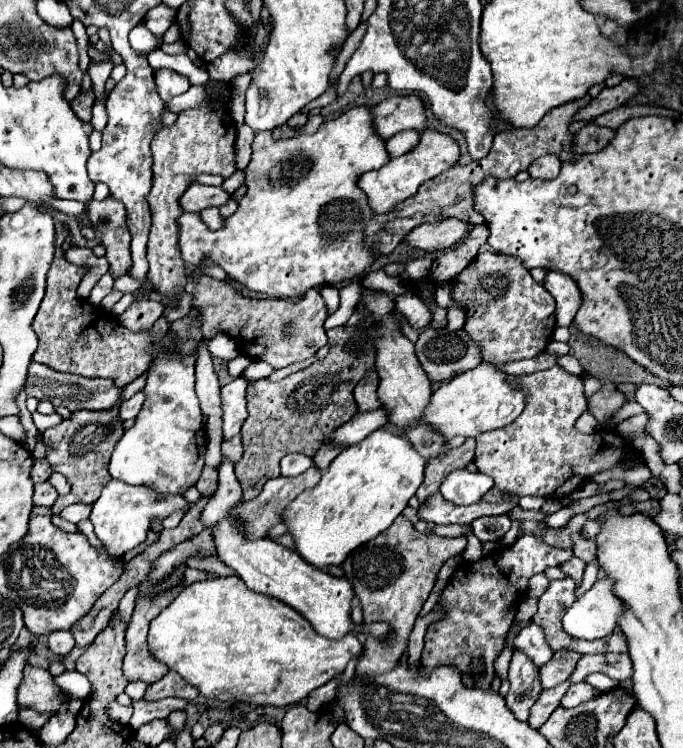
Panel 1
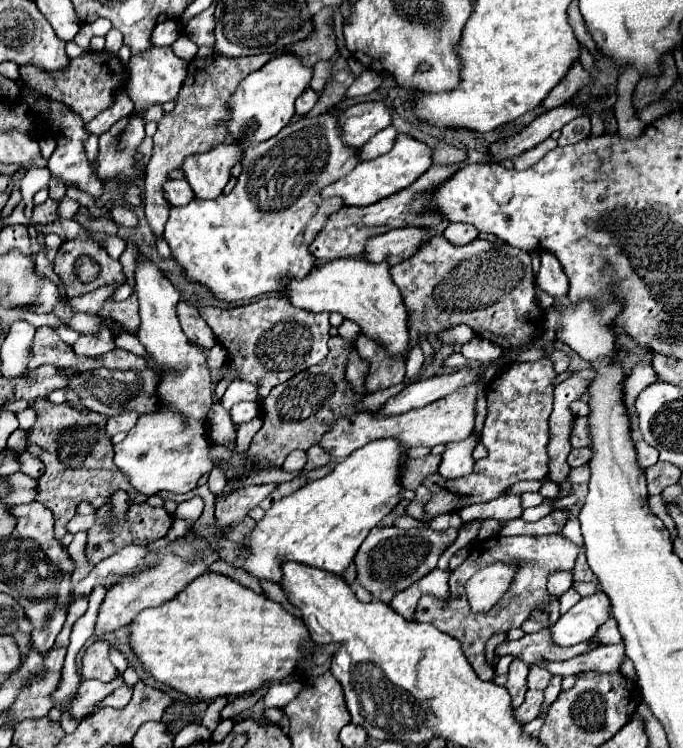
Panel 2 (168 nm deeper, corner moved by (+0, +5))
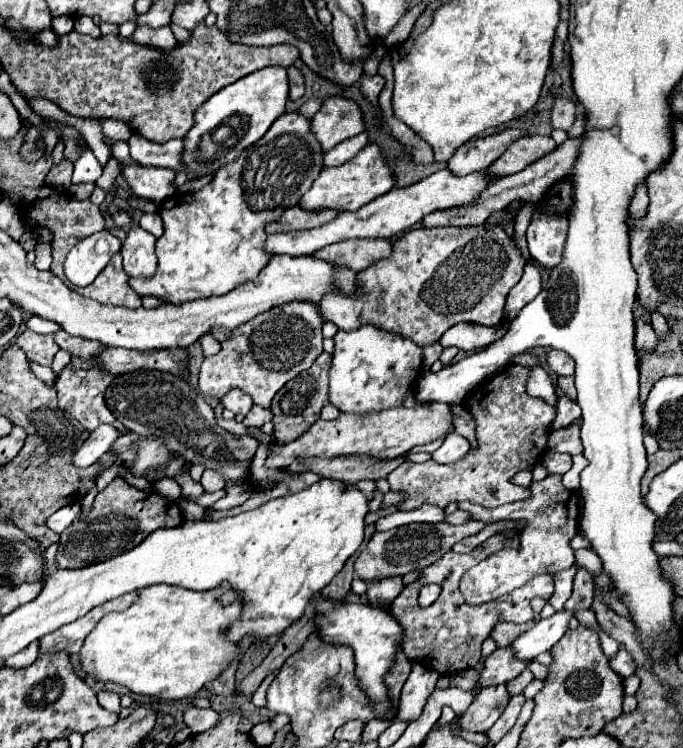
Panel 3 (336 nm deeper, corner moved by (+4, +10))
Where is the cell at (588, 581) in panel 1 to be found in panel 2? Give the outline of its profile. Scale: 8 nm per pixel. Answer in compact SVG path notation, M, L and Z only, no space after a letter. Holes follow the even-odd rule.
M568 589L568 593L564 593L560 597L560 613L566 613L578 599L580 599L580 595L574 589Z

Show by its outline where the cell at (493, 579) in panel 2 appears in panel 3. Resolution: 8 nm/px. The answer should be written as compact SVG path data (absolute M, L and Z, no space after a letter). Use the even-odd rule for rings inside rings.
M548 474L544 480L532 482L530 490L532 490L530 500L504 504L492 510L468 501L458 503L459 509L466 510L474 520L482 520L486 524L506 518L518 518L526 522L524 536L520 539L518 550L503 548L464 574L464 578L460 580L460 592L468 604L484 604L496 600L512 592L514 588L520 588L524 582L528 582L538 574L554 576L560 570L566 570L574 564L574 550L570 546L570 540L578 532L578 516L580 516L578 492L564 488L560 474Z

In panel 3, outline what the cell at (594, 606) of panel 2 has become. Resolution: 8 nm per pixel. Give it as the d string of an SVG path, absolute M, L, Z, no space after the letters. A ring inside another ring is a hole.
M562 610L552 614L546 620L538 620L534 628L522 632L520 636L516 636L510 644L514 658L520 660L534 660L538 654L550 650L568 630L568 620L570 620L570 612Z

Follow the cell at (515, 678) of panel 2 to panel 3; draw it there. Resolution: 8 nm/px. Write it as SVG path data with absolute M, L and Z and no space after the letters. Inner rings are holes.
M490 686L480 690L480 694L474 698L474 702L464 712L460 726L466 732L486 732L504 712L510 696L506 692L506 686Z

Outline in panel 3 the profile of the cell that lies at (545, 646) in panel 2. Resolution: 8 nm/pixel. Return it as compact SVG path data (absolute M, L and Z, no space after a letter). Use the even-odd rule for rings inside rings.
M510 646L506 648L496 648L486 660L484 660L484 670L480 672L480 678L476 680L474 690L478 692L480 688L486 686L498 686L498 684L506 684L512 678L516 678L524 668L528 666L528 662L516 660L512 656Z

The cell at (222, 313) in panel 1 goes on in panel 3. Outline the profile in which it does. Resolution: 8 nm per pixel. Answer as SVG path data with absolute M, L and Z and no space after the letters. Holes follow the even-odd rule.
M288 302L258 314L250 322L228 330L214 328L212 336L220 342L220 352L206 358L200 368L202 394L222 398L230 388L248 390L254 404L270 408L276 392L294 376L308 370L322 352L322 318L310 302Z

